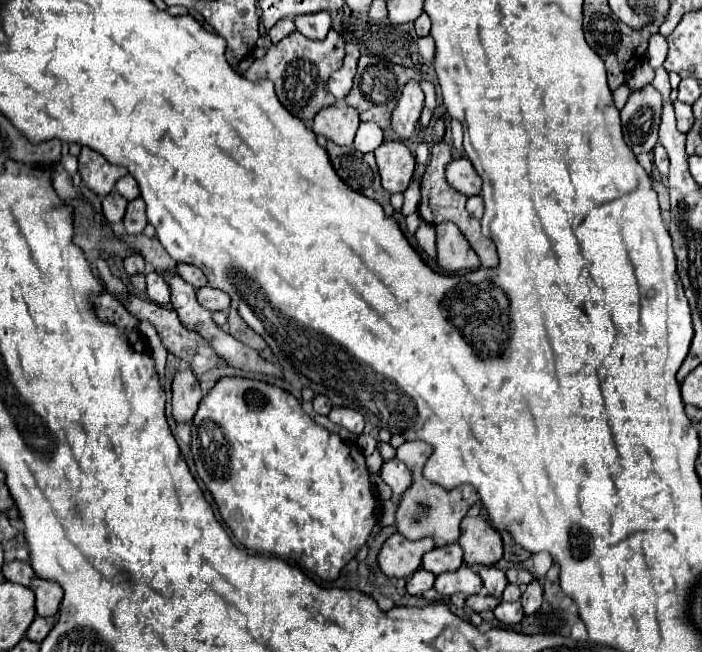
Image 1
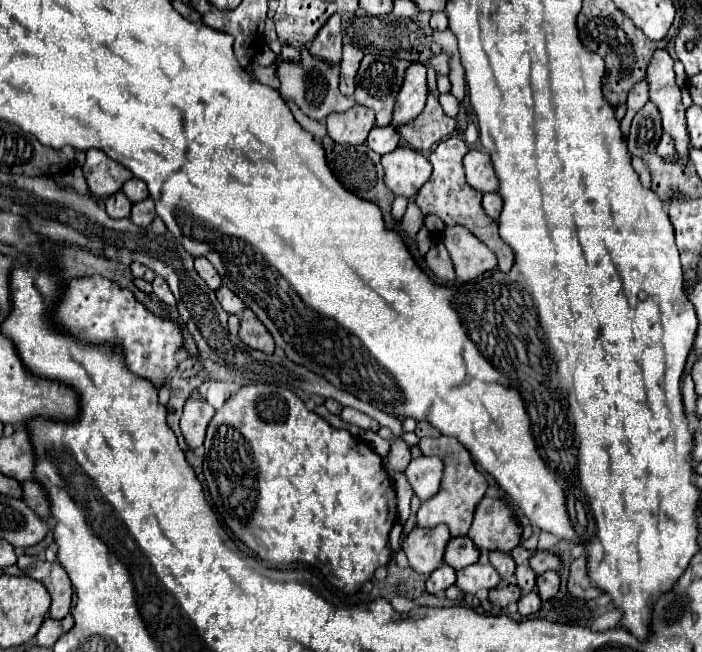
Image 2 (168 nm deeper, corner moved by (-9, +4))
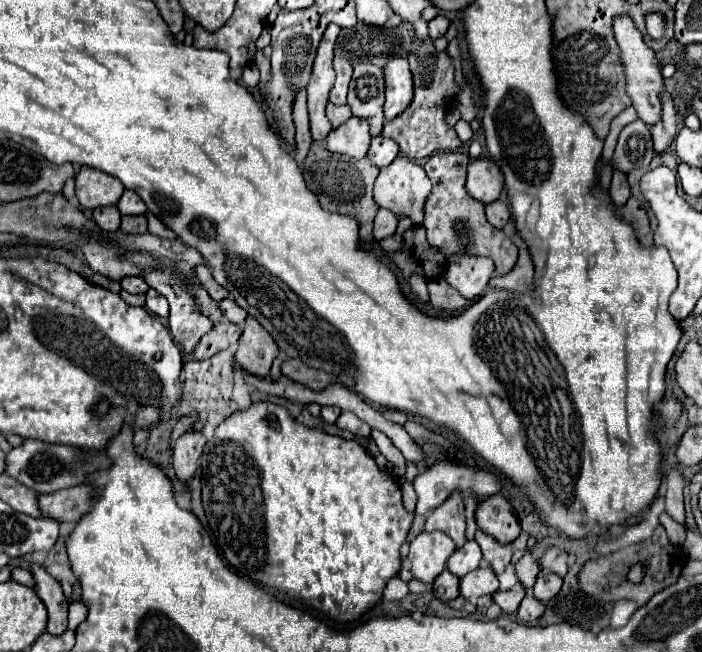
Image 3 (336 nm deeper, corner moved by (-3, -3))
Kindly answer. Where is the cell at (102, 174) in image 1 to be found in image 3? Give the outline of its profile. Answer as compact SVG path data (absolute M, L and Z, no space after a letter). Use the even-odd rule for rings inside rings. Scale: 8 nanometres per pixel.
M82 166L76 174L76 198L82 208L94 210L100 206L114 206L122 192L122 182L106 172Z

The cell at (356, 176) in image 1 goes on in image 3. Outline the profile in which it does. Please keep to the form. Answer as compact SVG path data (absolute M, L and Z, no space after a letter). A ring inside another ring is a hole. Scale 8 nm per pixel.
M312 142L310 152L304 160L302 172L304 172L304 180L306 180L308 190L318 196L318 202L324 210L356 218L358 236L362 240L372 240L372 222L374 222L374 216L378 212L378 204L372 198L372 186L374 186L374 180L378 176L376 164L372 164L368 158L354 160L350 156L330 154L324 144Z

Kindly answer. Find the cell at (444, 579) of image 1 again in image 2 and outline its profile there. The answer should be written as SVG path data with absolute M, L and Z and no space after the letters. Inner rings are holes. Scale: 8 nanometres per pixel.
M468 565L456 571L456 587L464 593L476 593L480 589L494 589L500 583L500 575L492 565Z

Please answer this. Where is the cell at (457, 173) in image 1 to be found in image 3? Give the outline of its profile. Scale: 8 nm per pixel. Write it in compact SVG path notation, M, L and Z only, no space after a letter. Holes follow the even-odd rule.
M478 158L468 166L466 188L482 204L490 204L500 198L504 190L504 174L494 160Z

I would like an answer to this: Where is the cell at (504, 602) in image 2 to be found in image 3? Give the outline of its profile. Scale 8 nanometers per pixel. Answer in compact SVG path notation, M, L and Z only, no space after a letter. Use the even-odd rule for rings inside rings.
M516 584L514 588L510 588L510 590L506 590L506 592L498 590L492 598L494 598L494 602L496 602L506 614L510 614L510 612L516 612L516 610L518 610L524 594L526 594L524 586L522 586L522 584Z

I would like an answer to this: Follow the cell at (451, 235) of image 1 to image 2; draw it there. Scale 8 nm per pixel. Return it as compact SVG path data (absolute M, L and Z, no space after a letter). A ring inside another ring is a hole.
M452 225L440 233L440 239L452 257L458 281L472 281L484 271L496 267L496 255L480 239L476 239L470 229Z

